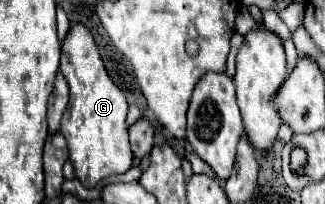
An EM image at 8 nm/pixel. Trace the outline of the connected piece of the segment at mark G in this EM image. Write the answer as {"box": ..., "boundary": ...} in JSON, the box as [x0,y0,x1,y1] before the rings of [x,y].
{"box":[60,24,132,188],"boundary":[[[72,24],[62,40],[60,72],[70,86],[70,102],[62,116],[60,132],[66,138],[70,160],[84,188],[94,188],[100,180],[122,174],[132,166],[132,152],[126,128],[126,96],[108,76],[94,36],[84,24]]]}

